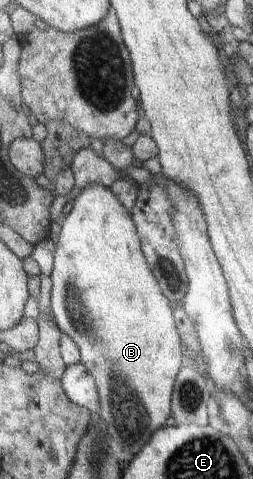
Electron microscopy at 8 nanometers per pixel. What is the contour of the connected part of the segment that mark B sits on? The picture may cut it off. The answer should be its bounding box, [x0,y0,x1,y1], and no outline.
[51,183,184,455]

